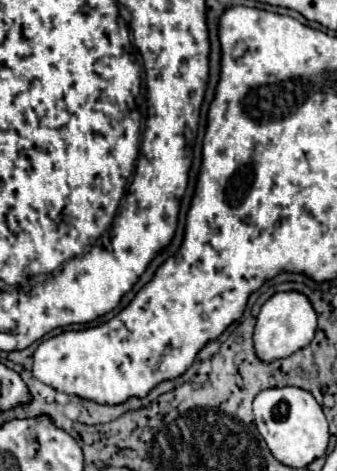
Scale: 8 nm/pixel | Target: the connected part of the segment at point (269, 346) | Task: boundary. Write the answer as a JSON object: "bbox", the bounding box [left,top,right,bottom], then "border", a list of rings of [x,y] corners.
{"bbox":[253,290,317,362],"border":[[[295,290],[277,292],[261,306],[253,342],[257,346],[257,354],[261,354],[265,362],[271,362],[273,358],[285,358],[297,352],[299,348],[307,346],[315,336],[315,328],[317,328],[317,314],[313,310],[311,300],[305,294]]]}

